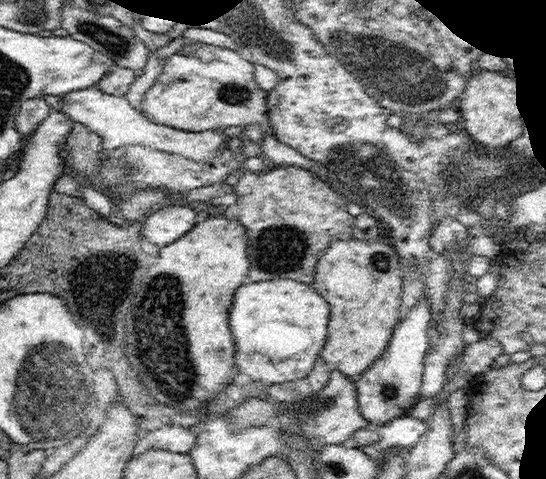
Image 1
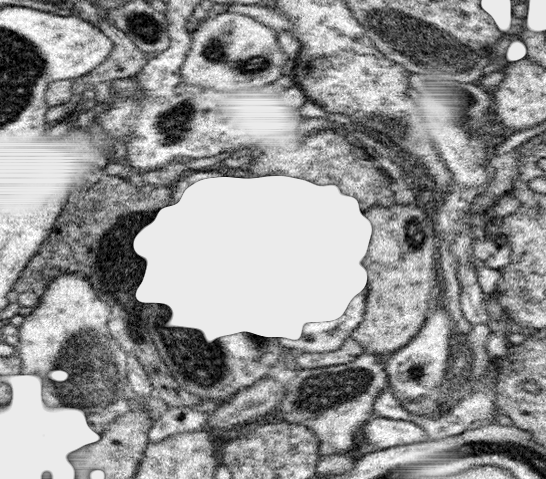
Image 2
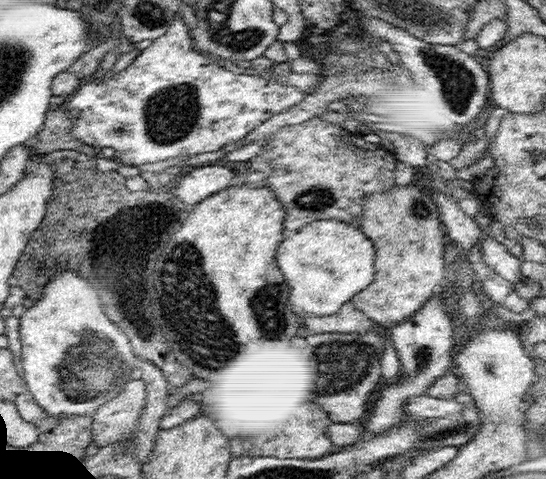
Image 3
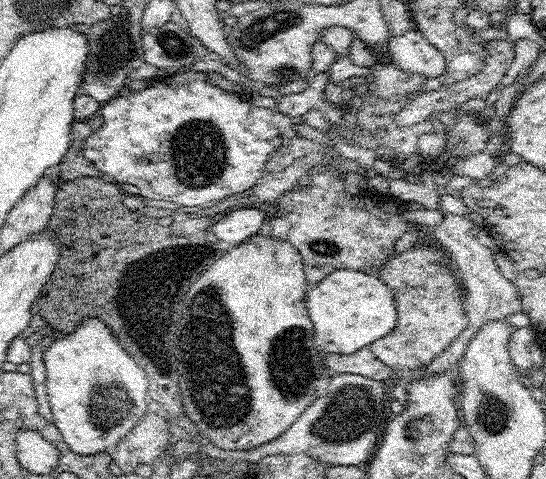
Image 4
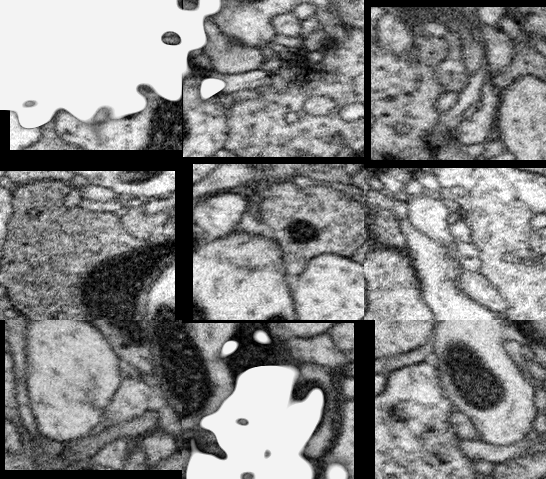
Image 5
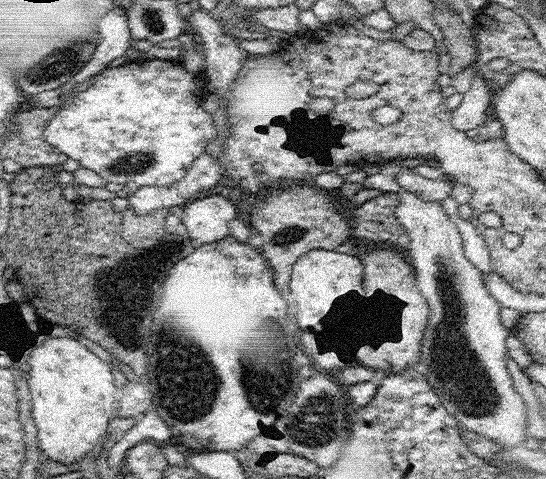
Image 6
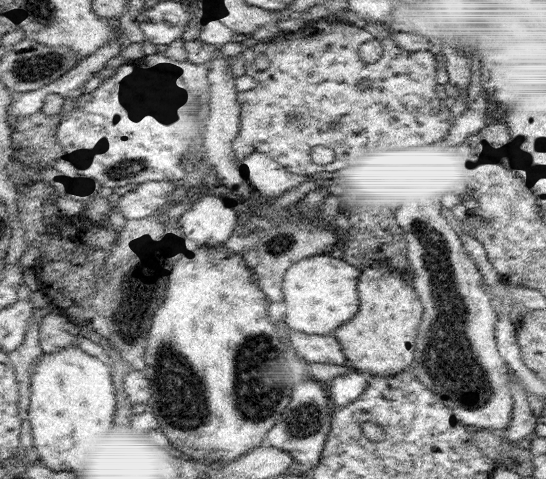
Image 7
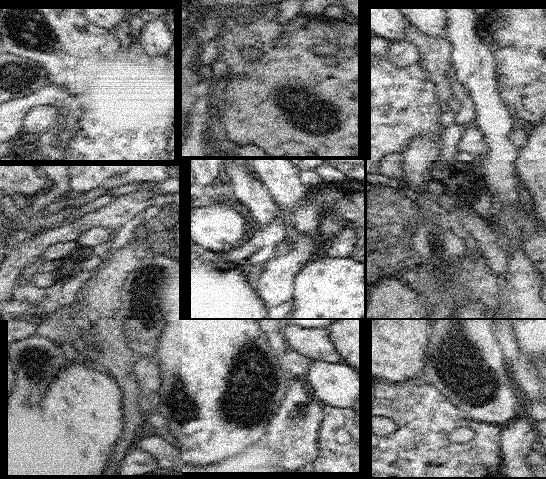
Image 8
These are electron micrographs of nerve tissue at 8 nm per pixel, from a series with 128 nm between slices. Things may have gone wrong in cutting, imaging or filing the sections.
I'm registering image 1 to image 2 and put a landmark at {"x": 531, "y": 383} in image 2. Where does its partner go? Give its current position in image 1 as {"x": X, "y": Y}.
{"x": 497, "y": 419}

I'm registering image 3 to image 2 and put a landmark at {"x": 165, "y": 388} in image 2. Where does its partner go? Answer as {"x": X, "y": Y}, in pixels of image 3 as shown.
{"x": 179, "y": 367}

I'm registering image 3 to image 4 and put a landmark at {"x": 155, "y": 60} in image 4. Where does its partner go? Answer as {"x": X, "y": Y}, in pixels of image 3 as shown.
{"x": 135, "y": 33}

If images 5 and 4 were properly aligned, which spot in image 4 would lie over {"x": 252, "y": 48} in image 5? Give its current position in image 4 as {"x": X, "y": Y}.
{"x": 281, "y": 70}

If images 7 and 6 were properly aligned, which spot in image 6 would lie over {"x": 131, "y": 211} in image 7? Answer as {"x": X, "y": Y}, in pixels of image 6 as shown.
{"x": 128, "y": 211}

